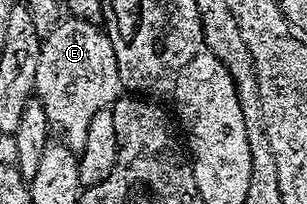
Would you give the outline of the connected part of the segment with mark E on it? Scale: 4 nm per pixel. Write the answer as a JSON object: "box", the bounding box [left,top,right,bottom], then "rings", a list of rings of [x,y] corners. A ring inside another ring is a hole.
{"box":[34,18,121,154],"rings":[[[76,18],[66,19],[60,19],[55,27],[42,37],[34,95],[44,107],[50,127],[55,132],[59,131],[58,139],[72,152],[79,154],[86,144],[89,122],[93,116],[103,108],[110,109],[111,105],[120,99],[121,62],[113,54],[113,42],[109,42],[106,31],[98,23]]]}

